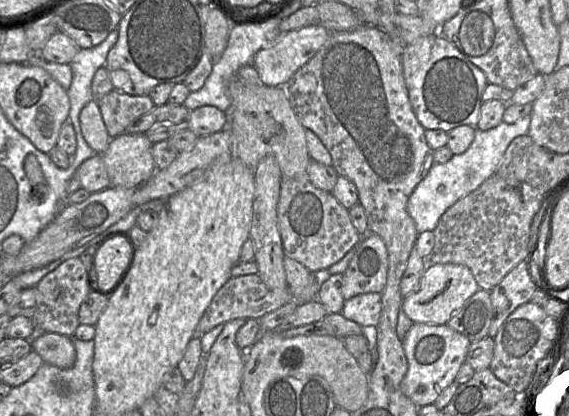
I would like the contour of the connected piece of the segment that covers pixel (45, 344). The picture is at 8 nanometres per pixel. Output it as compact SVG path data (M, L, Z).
M45 332L35 338L31 345L45 363L59 368L71 368L75 364L76 349L69 336Z

